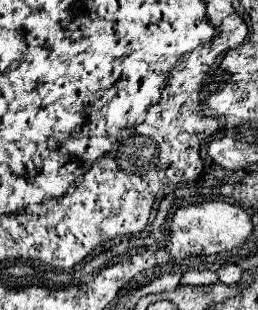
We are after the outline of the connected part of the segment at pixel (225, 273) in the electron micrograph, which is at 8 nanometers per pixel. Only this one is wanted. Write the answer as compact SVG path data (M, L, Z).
M224 264L222 268L216 270L216 276L224 284L232 284L232 282L236 284L240 280L240 276L242 276L242 268L236 266L236 264Z

